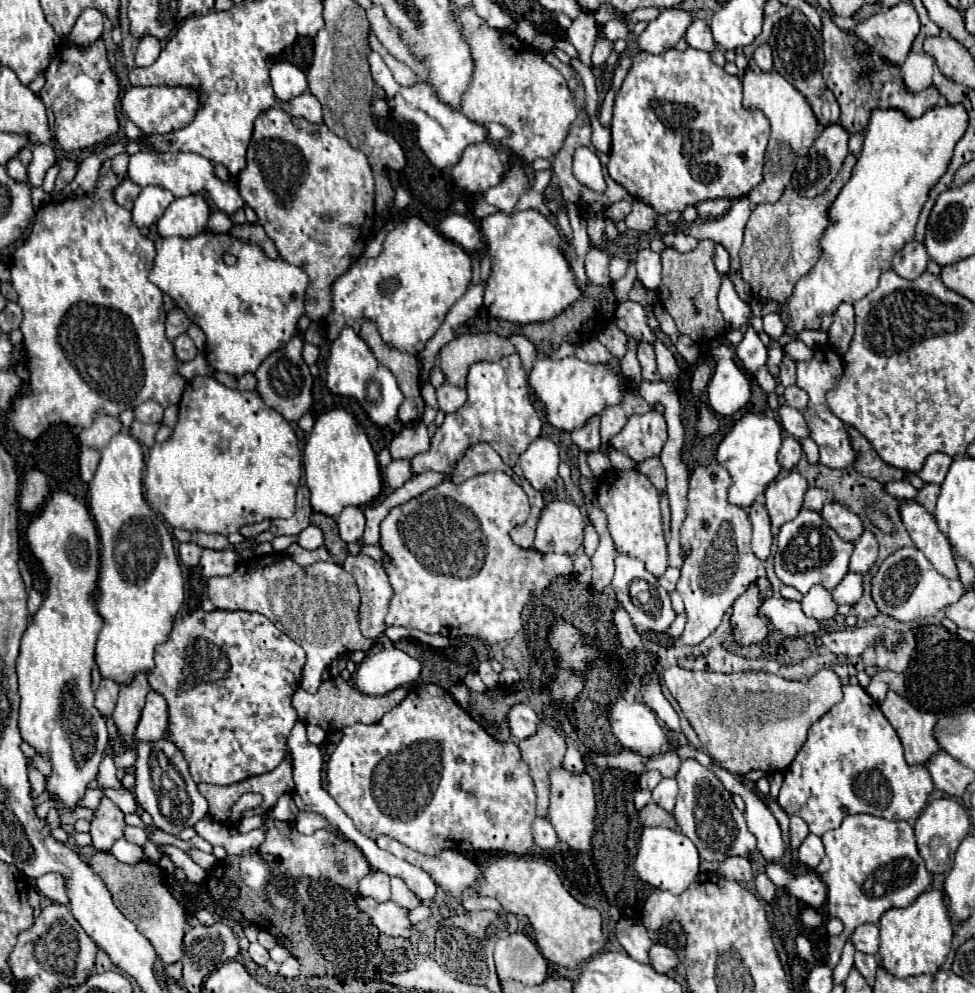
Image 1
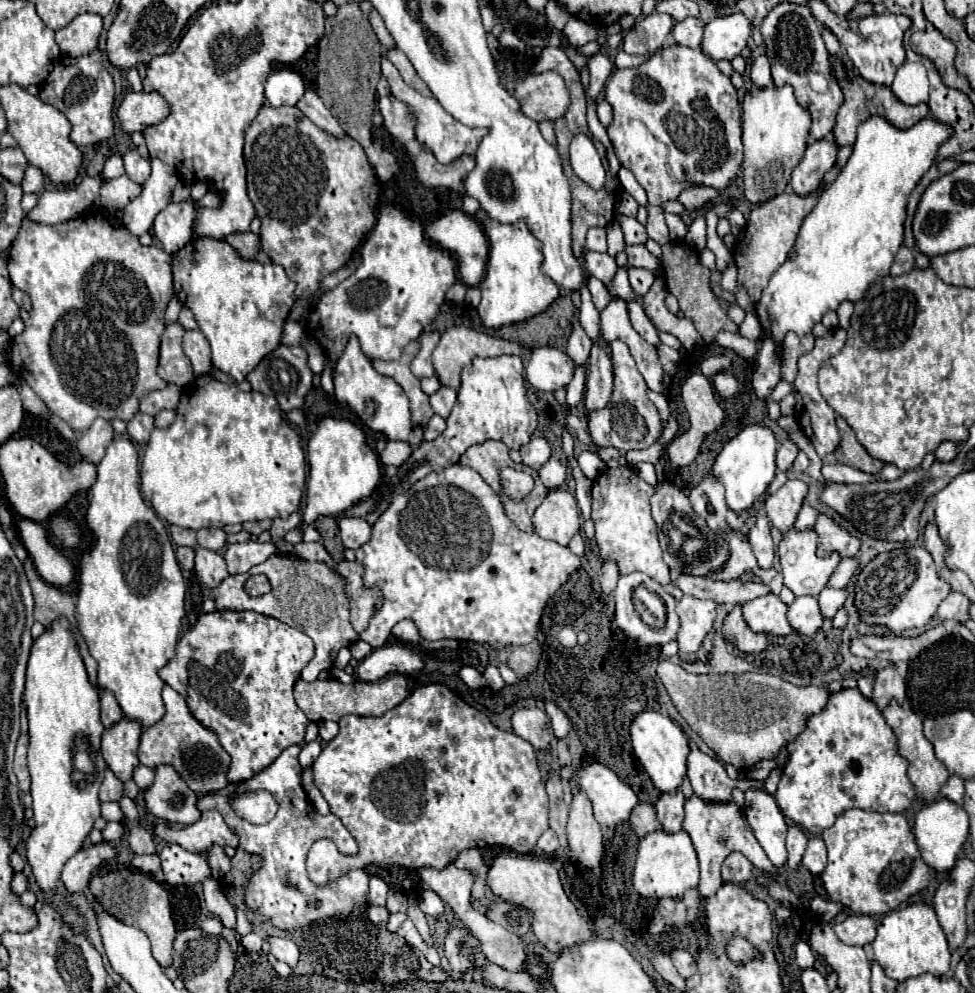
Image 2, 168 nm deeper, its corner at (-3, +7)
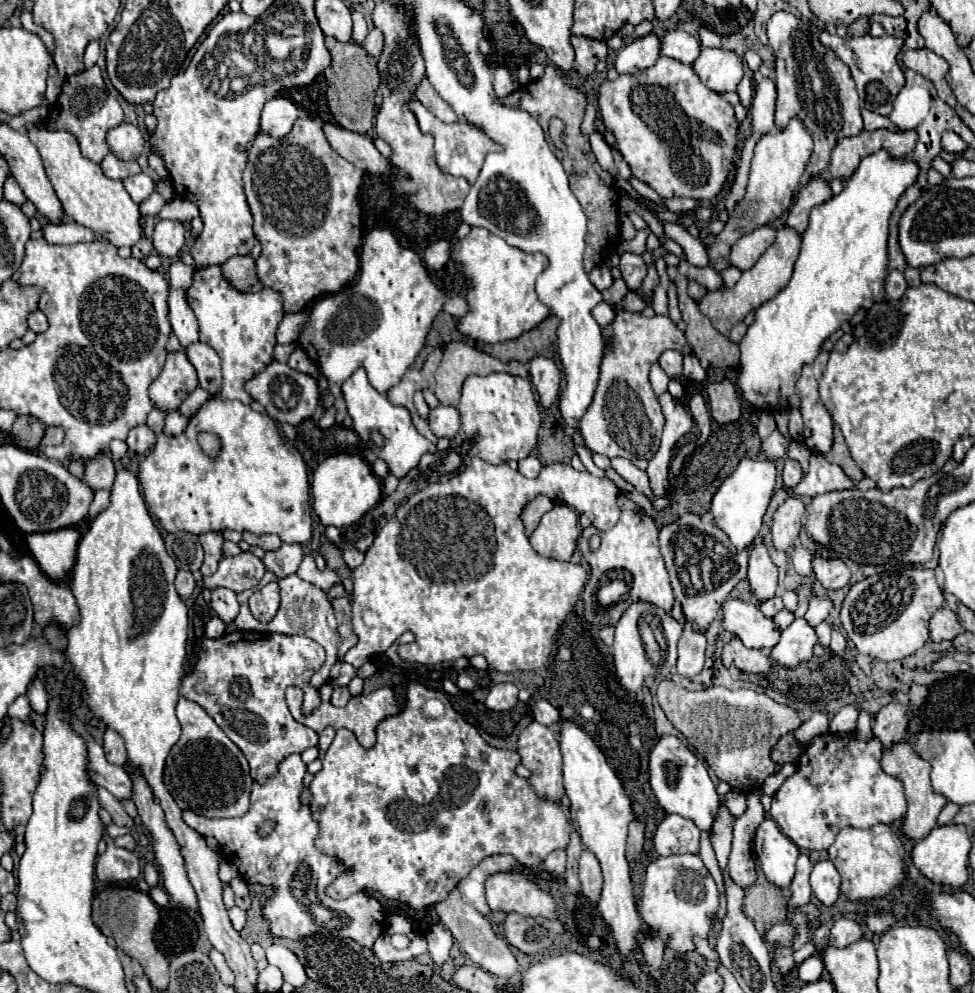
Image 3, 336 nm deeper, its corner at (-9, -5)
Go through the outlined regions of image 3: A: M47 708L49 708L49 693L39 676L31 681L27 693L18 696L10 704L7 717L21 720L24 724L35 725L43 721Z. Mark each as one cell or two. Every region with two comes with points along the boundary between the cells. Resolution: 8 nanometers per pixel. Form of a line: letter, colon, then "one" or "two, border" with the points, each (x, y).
A: two, border (27, 692), (29, 705), (43, 716)

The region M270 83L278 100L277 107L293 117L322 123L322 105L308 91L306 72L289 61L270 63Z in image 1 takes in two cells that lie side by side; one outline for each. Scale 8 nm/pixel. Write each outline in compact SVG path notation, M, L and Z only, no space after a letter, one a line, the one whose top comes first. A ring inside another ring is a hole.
M289 61L270 63L270 83L278 102L289 101L308 91L306 72Z
M305 91L302 95L293 97L289 101L278 102L277 107L293 117L304 117L311 123L322 123L322 105L315 95Z

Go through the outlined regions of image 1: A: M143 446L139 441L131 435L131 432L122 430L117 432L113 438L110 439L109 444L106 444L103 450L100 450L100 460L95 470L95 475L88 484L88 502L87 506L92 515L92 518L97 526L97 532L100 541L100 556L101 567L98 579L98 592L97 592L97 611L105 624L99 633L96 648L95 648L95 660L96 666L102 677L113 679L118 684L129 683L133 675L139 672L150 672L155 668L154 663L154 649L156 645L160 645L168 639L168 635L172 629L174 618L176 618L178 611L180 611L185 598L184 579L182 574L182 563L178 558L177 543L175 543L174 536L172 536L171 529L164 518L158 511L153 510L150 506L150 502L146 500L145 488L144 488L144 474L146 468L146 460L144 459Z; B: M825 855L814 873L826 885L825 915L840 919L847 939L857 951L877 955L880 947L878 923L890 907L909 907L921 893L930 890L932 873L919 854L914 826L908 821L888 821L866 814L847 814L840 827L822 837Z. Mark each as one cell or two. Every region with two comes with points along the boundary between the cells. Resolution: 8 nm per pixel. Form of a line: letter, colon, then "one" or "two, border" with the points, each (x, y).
A: one
B: two, border (877, 924), (873, 922), (861, 924), (850, 935), (850, 938)

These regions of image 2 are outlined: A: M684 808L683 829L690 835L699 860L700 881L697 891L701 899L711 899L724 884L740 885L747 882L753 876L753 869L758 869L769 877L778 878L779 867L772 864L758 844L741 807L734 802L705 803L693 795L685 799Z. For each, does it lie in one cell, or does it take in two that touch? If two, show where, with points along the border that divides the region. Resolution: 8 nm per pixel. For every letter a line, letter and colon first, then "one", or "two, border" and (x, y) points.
A: two, border (755, 868), (739, 851), (730, 851), (723, 859), (720, 867), (721, 878), (725, 883)

